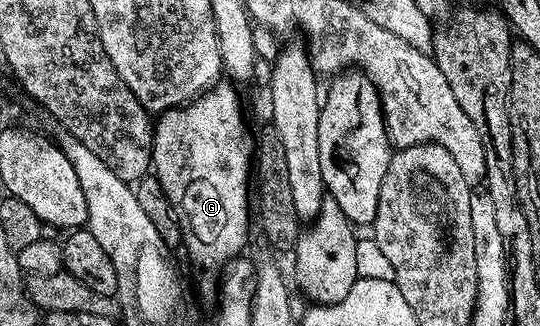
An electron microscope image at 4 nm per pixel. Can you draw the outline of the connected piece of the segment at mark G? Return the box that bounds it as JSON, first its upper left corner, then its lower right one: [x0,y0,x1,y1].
[153,81,255,272]

